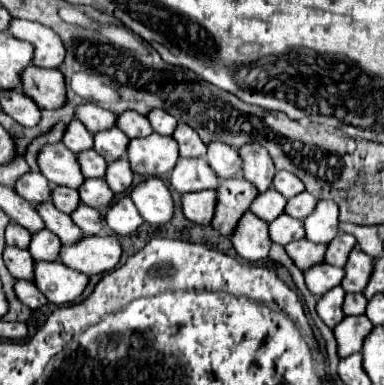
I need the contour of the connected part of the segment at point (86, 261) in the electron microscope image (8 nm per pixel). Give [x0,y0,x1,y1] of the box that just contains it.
[59,234,121,276]

